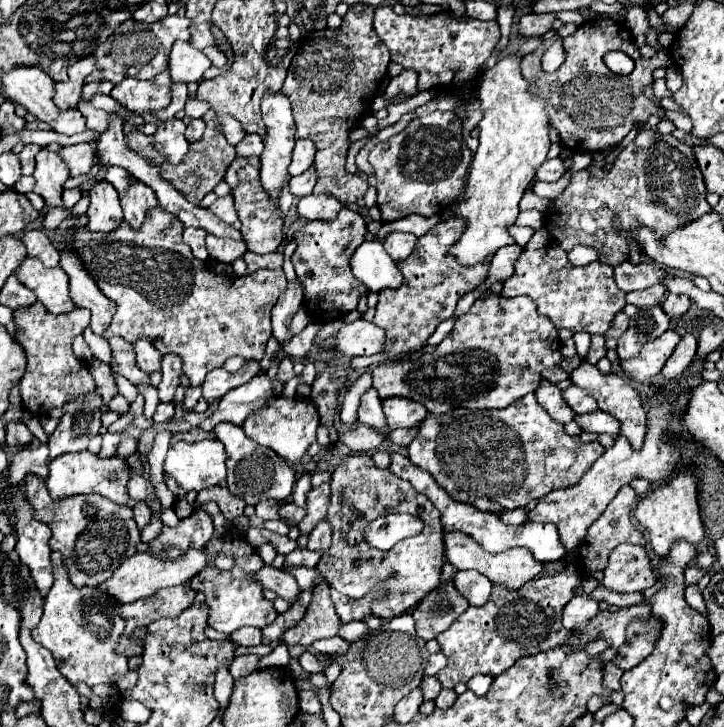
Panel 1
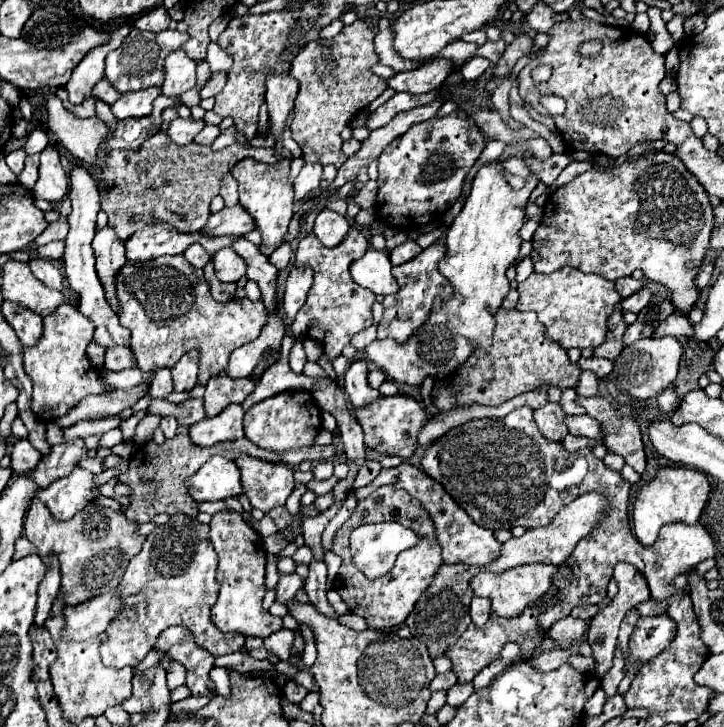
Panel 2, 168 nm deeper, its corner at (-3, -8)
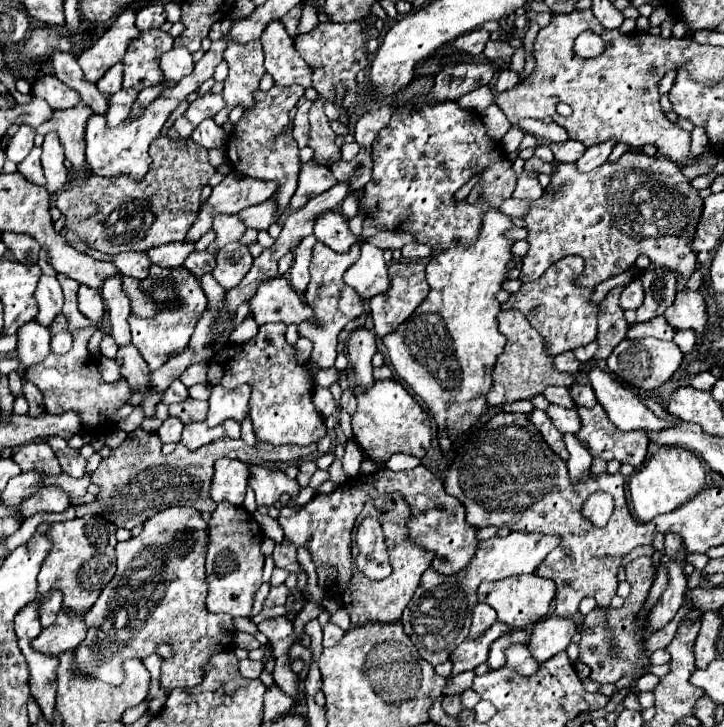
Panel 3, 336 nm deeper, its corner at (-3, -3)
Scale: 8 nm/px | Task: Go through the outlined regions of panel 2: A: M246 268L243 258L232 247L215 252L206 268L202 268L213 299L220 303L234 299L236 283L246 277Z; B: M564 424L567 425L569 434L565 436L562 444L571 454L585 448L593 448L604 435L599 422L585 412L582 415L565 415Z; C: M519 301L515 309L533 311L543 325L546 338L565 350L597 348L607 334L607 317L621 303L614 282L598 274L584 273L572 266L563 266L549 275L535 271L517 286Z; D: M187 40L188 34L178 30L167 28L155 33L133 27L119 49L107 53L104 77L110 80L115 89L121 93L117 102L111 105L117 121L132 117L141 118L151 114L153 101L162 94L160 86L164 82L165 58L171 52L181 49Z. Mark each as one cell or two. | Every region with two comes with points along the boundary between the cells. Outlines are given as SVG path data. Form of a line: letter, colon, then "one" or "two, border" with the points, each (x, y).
A: two, border (212, 259), (214, 274), (221, 281), (235, 283)
B: two, border (569, 434), (584, 436), (597, 441)
C: one
D: two, border (159, 88), (149, 86), (121, 93)

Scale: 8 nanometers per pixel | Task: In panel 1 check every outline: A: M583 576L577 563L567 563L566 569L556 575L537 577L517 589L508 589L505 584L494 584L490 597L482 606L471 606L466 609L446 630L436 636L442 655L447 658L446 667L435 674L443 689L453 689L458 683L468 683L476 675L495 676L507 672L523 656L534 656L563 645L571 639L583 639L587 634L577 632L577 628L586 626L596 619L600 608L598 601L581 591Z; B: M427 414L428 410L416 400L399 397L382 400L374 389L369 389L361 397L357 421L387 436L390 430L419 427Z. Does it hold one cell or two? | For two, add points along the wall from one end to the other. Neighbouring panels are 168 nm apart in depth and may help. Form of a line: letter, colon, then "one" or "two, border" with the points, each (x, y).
A: two, border (581, 593), (574, 595), (563, 606), (561, 612), (561, 623), (565, 627), (575, 630)
B: two, border (382, 400), (381, 408), (385, 416), (386, 425), (390, 429)

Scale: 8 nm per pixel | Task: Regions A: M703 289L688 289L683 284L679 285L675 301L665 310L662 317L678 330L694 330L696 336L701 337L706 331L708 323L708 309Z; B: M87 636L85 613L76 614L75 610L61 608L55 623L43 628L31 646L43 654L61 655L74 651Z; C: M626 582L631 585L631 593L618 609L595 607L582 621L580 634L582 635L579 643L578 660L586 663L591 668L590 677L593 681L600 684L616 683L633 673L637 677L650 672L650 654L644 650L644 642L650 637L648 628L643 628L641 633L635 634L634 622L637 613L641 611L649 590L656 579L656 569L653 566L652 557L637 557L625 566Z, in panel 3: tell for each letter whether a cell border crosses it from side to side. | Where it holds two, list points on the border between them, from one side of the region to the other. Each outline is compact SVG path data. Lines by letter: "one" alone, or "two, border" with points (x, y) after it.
A: one
B: one
C: one

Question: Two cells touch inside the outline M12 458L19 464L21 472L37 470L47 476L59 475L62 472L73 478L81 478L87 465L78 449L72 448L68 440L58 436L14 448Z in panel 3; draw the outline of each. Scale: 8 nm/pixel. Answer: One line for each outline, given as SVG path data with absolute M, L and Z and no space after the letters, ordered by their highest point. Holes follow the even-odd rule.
M50 436L50 438L46 438L46 443L53 448L53 452L59 460L62 473L66 473L73 478L84 476L87 461L82 457L78 449L74 449L69 445L68 440L58 436Z
M38 440L14 448L12 458L19 464L21 472L37 470L47 476L59 475L62 472L53 448L46 441Z

